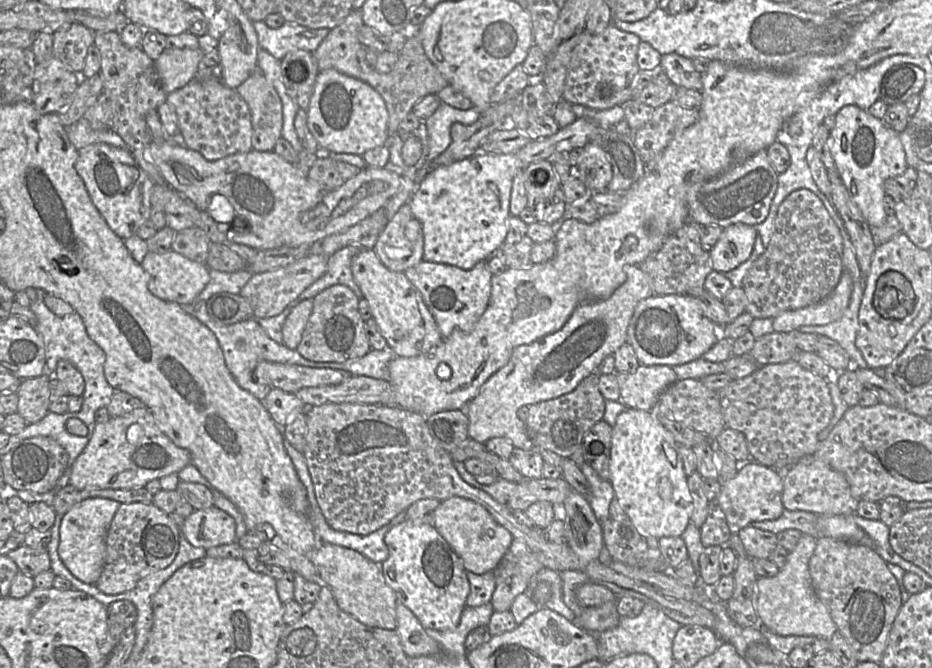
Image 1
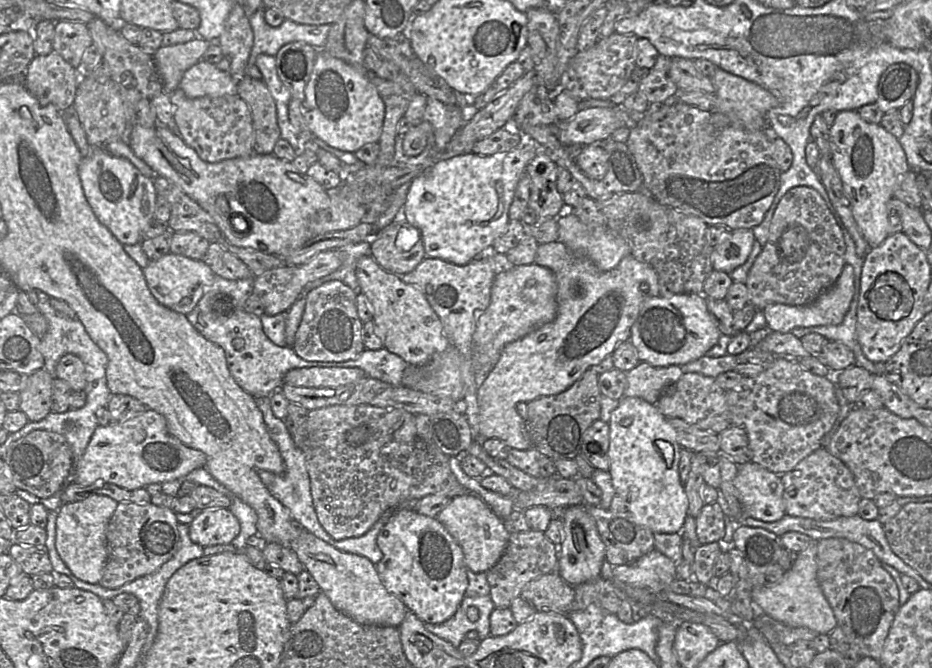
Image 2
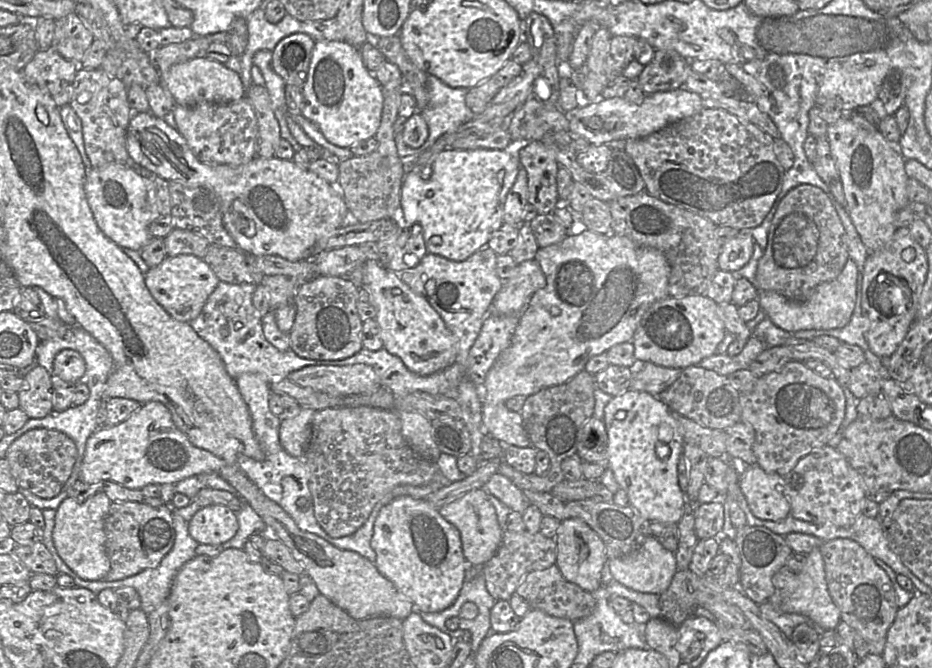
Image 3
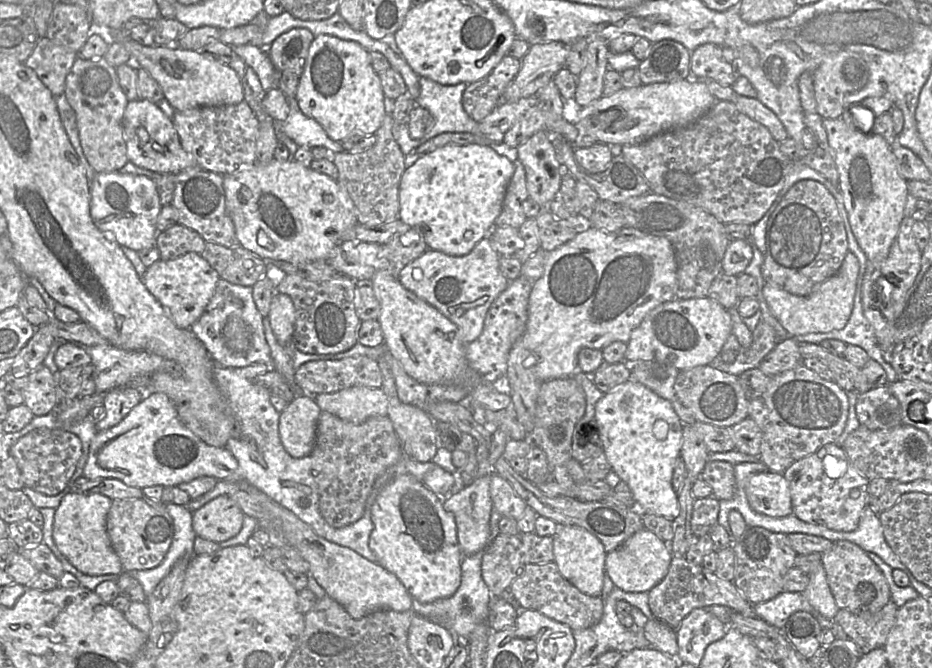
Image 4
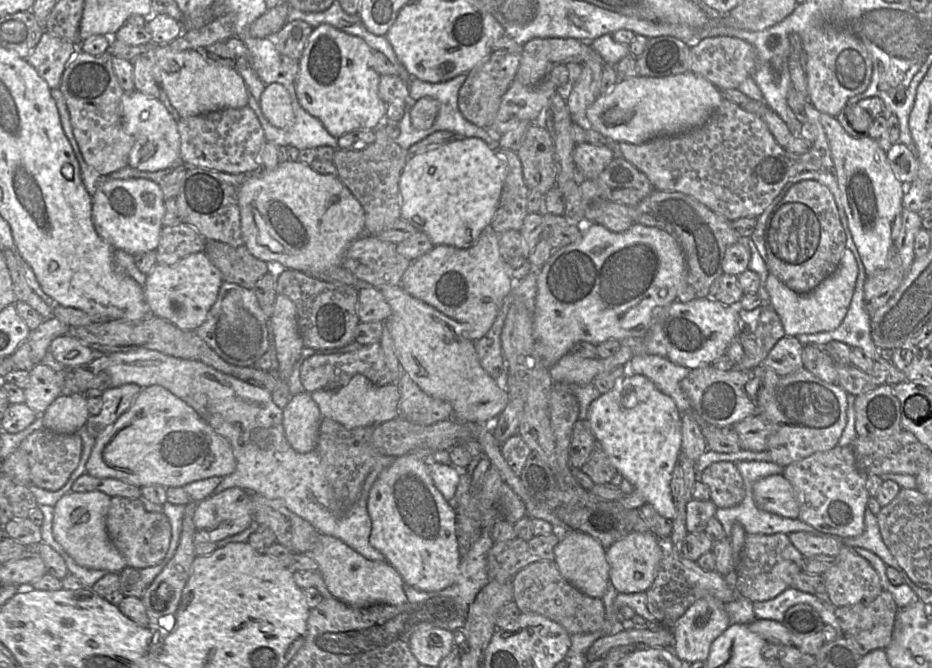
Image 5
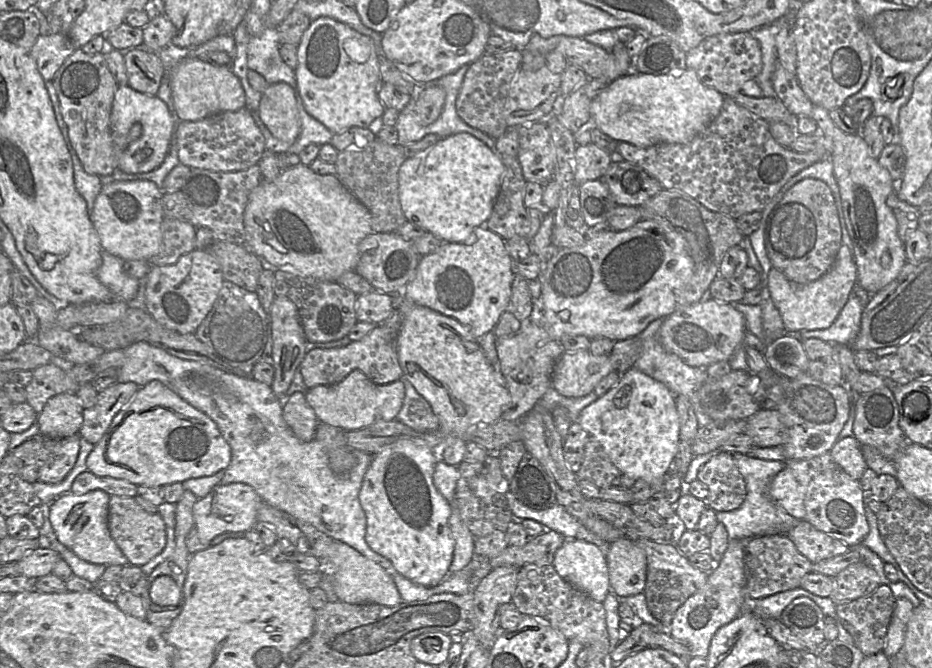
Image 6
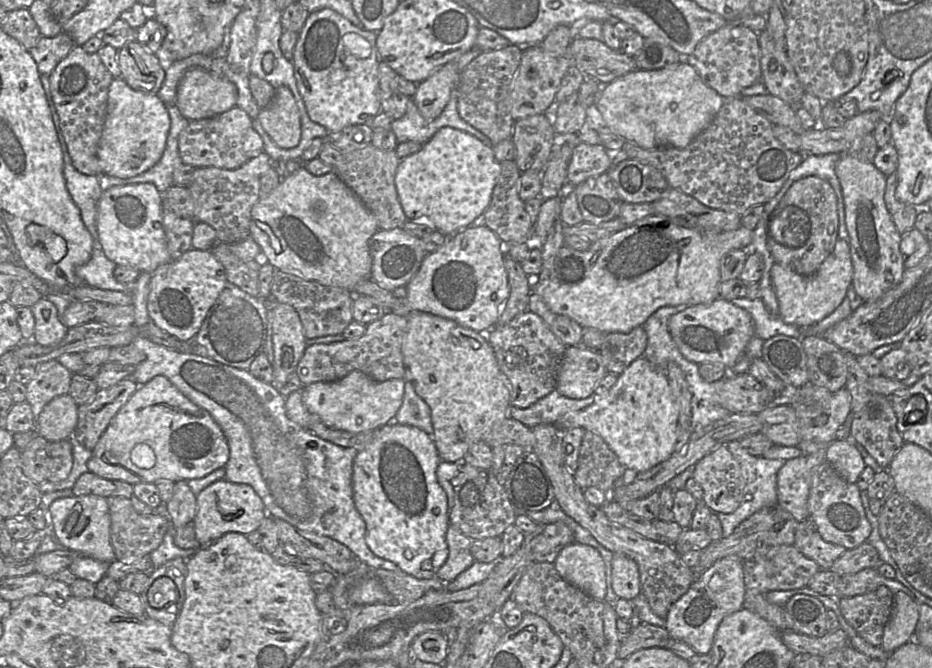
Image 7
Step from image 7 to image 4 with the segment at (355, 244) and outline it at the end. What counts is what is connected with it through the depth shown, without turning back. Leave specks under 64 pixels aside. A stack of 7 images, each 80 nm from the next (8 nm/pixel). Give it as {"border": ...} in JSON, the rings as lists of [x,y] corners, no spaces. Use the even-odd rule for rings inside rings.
{"border":[[[273,159],[267,164],[255,163],[253,165],[244,166],[233,173],[223,175],[223,187],[225,191],[226,211],[234,223],[235,233],[240,242],[240,246],[267,262],[286,261],[289,263],[310,263],[316,260],[327,260],[334,248],[340,244],[340,236],[342,233],[358,224],[355,205],[346,189],[338,180],[334,180],[326,174],[306,167],[294,159],[288,159],[286,161]],[[259,230],[263,230],[271,239],[273,242],[273,249],[268,250],[257,243],[257,233]]]}

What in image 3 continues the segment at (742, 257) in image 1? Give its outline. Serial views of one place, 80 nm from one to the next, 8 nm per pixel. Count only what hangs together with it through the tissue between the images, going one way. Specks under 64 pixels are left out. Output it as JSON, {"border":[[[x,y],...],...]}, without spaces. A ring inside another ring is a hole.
{"border":[[[740,231],[734,238],[725,242],[718,257],[720,270],[737,272],[750,260],[754,239],[748,231]]]}

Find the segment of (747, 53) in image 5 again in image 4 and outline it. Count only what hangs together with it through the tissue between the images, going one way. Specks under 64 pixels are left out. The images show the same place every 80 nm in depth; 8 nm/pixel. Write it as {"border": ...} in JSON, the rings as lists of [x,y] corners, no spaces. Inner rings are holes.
{"border":[[[713,43],[700,45],[691,52],[690,73],[697,79],[711,79],[723,86],[732,86],[740,77],[725,59],[722,48]]]}

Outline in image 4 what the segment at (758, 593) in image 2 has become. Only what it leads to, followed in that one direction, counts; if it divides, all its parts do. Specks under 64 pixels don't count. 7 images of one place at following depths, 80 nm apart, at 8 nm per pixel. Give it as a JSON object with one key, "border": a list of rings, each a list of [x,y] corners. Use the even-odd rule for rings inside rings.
{"border":[[[822,563],[809,573],[809,584],[802,594],[821,615],[834,619],[839,607],[831,593]]]}

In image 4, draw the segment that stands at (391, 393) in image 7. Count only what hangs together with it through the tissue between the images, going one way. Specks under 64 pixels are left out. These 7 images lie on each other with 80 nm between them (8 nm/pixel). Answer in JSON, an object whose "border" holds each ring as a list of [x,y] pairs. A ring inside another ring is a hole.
{"border":[[[353,386],[335,393],[318,394],[315,401],[322,411],[352,423],[362,423],[373,416],[388,416],[388,398],[381,388]]]}

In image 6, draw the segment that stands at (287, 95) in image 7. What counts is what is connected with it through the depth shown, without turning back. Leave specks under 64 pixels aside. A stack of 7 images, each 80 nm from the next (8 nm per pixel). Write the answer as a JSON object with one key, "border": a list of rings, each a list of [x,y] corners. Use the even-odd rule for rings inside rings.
{"border":[[[271,84],[262,93],[258,114],[271,134],[292,144],[301,132],[301,119],[294,91],[288,84]]]}

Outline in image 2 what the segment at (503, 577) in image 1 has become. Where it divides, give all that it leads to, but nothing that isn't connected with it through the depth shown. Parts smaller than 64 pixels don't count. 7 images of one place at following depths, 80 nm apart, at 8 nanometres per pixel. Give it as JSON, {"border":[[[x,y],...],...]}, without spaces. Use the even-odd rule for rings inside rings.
{"border":[[[529,529],[511,532],[506,549],[498,562],[486,572],[490,597],[497,608],[510,608],[514,598],[520,596],[524,586],[542,575],[557,571],[559,549],[542,531]]]}

